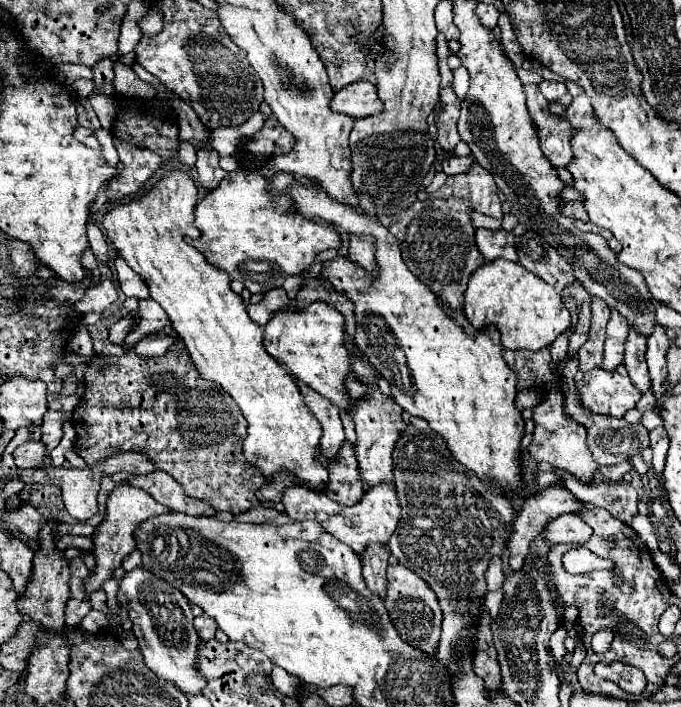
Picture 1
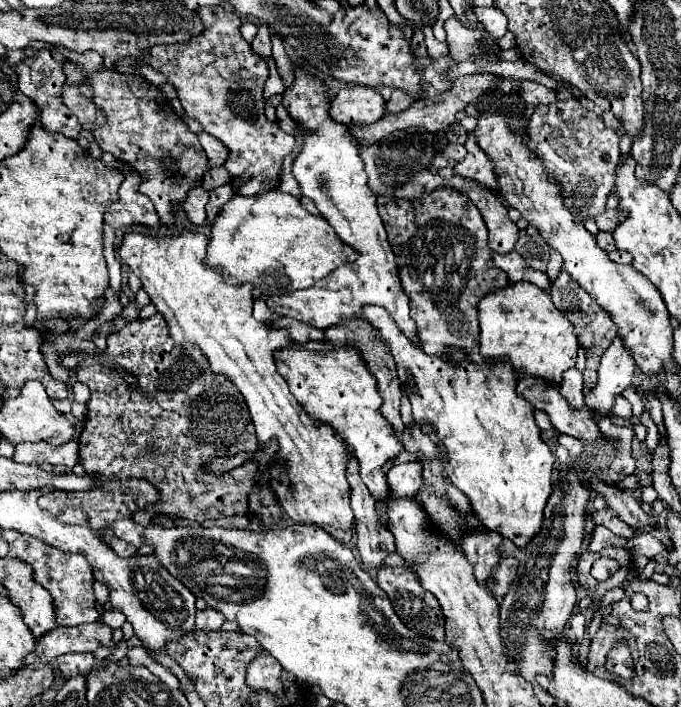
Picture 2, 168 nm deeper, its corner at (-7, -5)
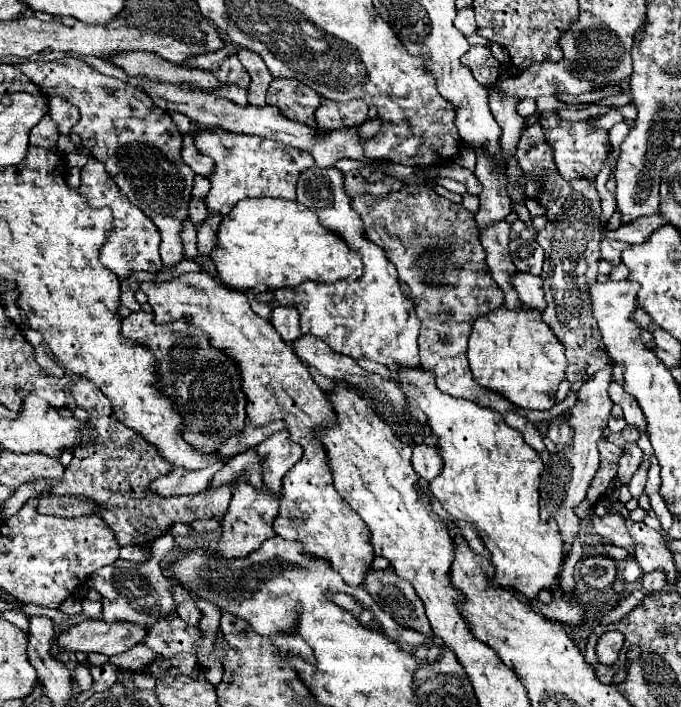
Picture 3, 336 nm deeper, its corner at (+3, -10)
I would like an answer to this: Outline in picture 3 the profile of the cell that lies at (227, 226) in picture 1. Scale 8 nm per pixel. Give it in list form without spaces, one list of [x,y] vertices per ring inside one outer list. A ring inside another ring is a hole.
[[[282,198],[240,200],[220,224],[212,262],[222,280],[236,290],[248,290],[258,284],[284,288],[308,280],[332,284],[346,278],[358,280],[364,272],[360,254],[350,250],[332,230],[324,228],[314,210]]]

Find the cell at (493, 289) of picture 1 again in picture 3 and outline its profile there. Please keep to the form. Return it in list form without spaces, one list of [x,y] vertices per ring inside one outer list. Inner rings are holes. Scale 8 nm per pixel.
[[[500,308],[480,316],[472,328],[466,354],[474,380],[482,388],[502,394],[518,408],[544,412],[554,406],[558,384],[564,380],[566,356],[564,346],[546,326],[540,312],[532,308],[518,312]]]

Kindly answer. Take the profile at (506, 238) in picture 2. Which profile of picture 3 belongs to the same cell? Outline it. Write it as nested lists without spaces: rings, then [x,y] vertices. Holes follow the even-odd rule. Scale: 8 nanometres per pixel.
[[[496,222],[488,226],[484,232],[480,232],[480,242],[486,250],[486,262],[490,268],[492,278],[500,288],[504,290],[504,308],[508,310],[522,310],[524,304],[520,304],[520,298],[516,296],[516,290],[512,288],[510,276],[518,272],[518,268],[512,264],[510,252],[508,252],[508,242],[510,242],[510,226],[506,222]]]

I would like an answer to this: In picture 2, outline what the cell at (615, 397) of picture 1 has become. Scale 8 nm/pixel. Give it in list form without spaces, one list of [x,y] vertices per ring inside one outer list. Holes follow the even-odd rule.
[[[618,395],[618,399],[614,399],[612,417],[622,417],[622,419],[630,419],[630,417],[632,417],[632,405],[630,405],[630,401],[624,399],[622,395]]]

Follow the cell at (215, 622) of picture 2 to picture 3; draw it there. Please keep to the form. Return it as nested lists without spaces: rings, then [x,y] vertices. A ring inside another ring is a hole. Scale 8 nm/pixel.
[[[186,600],[186,602],[178,604],[176,612],[178,612],[178,616],[180,616],[186,624],[190,624],[190,626],[196,626],[198,620],[200,620],[200,612],[198,612],[196,604],[192,604],[192,600]]]

